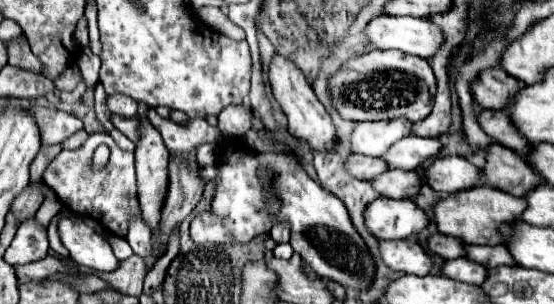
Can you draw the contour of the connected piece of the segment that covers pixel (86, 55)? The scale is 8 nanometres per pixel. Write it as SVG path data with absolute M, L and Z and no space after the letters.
M85 48L79 54L77 62L79 62L79 70L81 70L81 76L83 76L85 84L87 84L87 88L93 90L95 84L99 82L99 64L101 64L101 60L89 48Z

